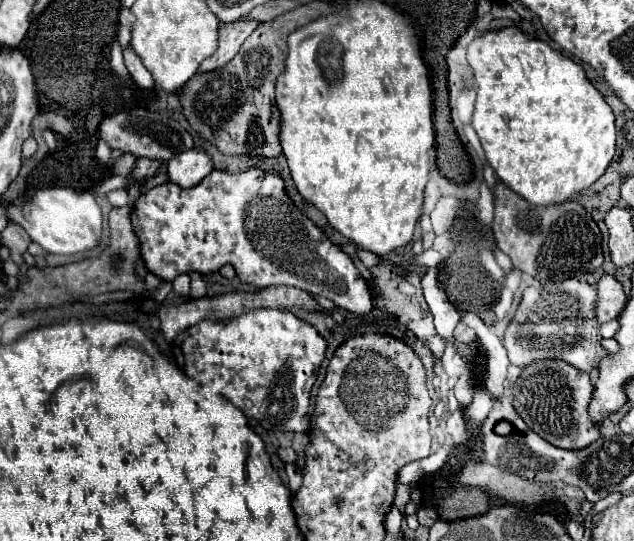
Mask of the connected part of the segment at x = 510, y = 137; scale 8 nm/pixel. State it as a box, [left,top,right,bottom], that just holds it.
[468,28,616,206]

